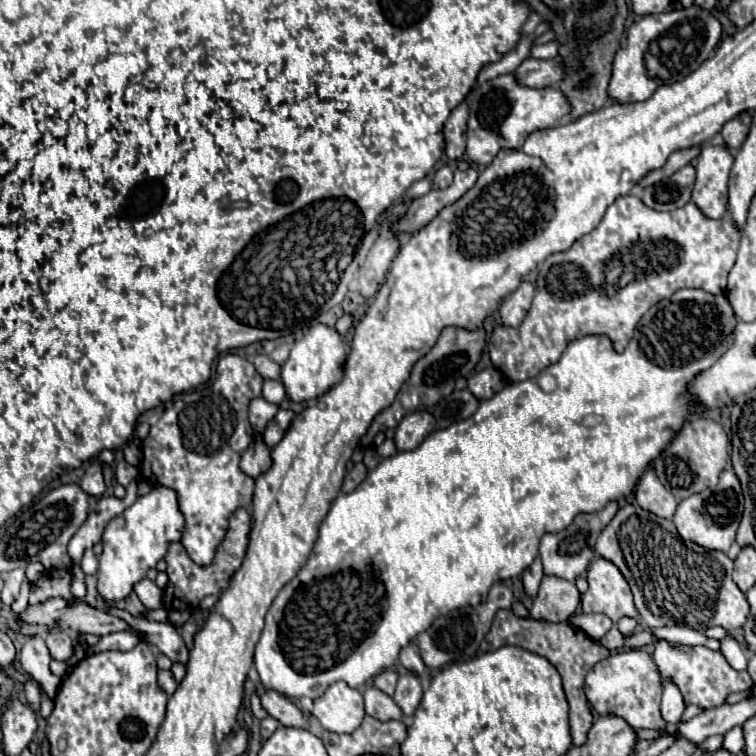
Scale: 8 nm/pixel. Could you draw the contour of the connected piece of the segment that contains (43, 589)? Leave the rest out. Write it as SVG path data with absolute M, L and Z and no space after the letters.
M47 571L47 573L43 573L39 581L31 583L29 605L43 603L51 597L63 597L71 603L73 601L71 581L73 581L73 577L69 571Z

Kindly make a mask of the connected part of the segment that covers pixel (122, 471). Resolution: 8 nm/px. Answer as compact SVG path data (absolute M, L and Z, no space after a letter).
M119 461L117 463L117 469L115 469L115 479L117 479L117 483L121 483L123 487L127 487L135 477L137 477L137 467L133 467L133 465L129 465L127 461Z

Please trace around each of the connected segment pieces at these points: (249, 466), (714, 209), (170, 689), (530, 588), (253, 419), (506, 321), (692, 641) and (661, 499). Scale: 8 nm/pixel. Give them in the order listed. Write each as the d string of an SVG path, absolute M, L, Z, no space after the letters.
M257 439L257 441L253 441L251 445L249 445L249 449L243 453L243 457L241 457L241 469L249 475L249 477L253 477L253 479L257 479L259 475L263 475L269 467L271 467L271 451L269 451L269 447L263 443L263 439Z
M701 145L697 157L697 179L693 187L693 203L711 219L727 215L727 179L733 155L727 145Z
M159 669L157 683L159 683L159 687L161 687L169 697L171 697L171 695L175 693L175 689L177 689L177 681L173 679L173 673L171 673L171 671L163 671L163 669Z
M537 557L525 571L523 571L523 587L525 587L525 593L529 597L535 597L537 595L537 589L539 589L539 583L543 579L543 567L541 567L541 559Z
M263 397L251 401L251 405L249 405L249 423L251 423L251 427L257 435L263 435L267 423L275 417L277 409L279 409L277 405L265 401Z
M523 281L519 285L517 291L513 291L503 303L501 303L501 319L503 319L503 325L507 327L519 327L521 321L525 319L529 307L531 307L531 301L533 301L533 285Z
M673 625L673 627L663 627L651 631L655 639L669 641L673 645L705 645L709 649L717 649L717 639L707 639L701 631L695 629L685 629L685 625Z
M649 467L643 477L637 483L635 489L635 497L641 509L655 513L657 517L663 519L671 519L675 515L675 507L677 507L677 499L673 497L673 493L669 493L661 481L657 479L657 475L653 473L653 467Z

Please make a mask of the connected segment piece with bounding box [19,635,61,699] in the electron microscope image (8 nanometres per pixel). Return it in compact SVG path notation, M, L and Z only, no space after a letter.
M39 635L31 637L25 643L25 647L19 653L19 661L21 661L21 667L39 683L43 695L53 699L61 685L61 677L55 677L49 671L49 661L51 661L49 649L45 647L45 641Z

